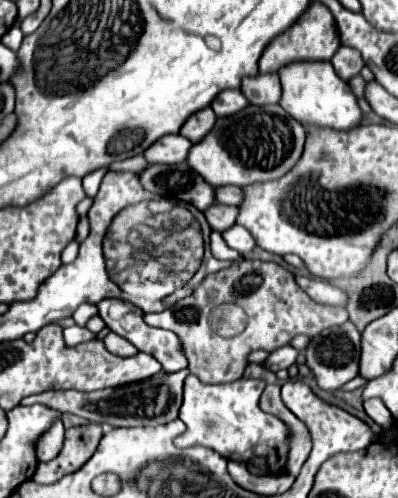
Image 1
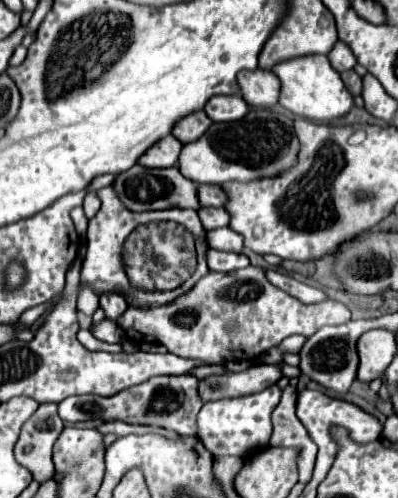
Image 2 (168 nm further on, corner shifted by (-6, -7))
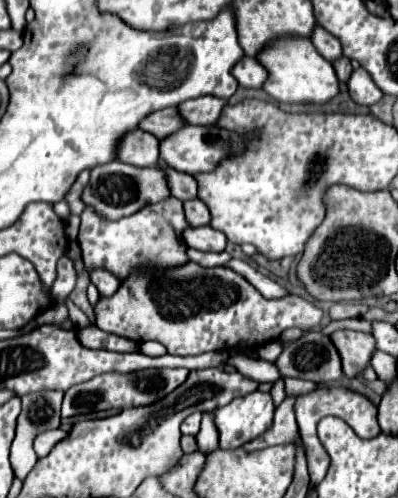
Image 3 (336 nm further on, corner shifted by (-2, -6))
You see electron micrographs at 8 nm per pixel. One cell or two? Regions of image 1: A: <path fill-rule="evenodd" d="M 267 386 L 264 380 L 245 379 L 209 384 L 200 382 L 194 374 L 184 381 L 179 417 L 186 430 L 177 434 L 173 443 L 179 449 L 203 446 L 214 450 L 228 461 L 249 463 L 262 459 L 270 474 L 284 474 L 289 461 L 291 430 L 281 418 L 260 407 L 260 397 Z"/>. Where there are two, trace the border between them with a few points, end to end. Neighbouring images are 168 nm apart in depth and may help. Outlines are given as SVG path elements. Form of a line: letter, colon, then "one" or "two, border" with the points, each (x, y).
A: one

